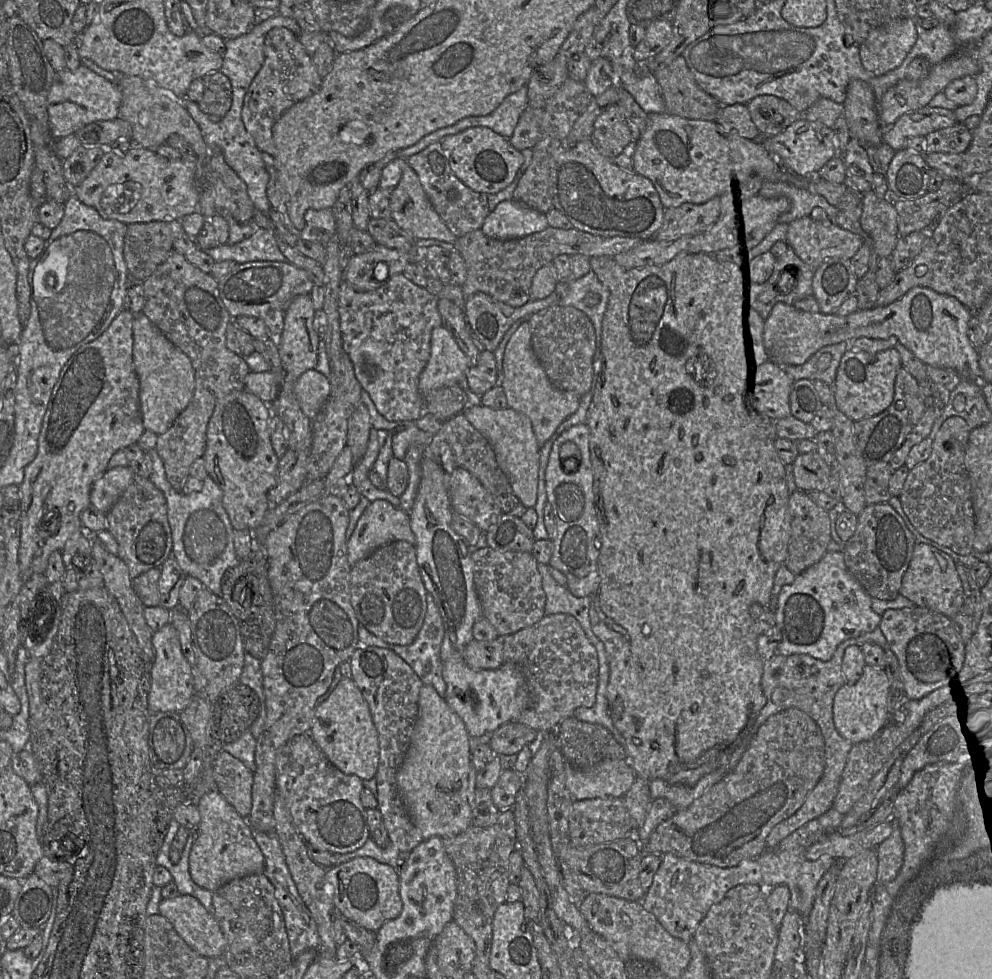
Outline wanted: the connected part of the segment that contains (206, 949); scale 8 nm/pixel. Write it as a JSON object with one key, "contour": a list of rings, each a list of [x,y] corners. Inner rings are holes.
{"contour":[[[179,894],[162,899],[159,914],[173,925],[179,936],[198,954],[210,959],[225,953],[227,940],[219,923],[193,896]]]}

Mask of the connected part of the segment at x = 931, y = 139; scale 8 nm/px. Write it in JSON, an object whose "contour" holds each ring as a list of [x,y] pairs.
{"contour":[[[958,122],[952,127],[931,132],[925,136],[925,154],[944,152],[958,154],[964,152],[972,140],[972,131],[964,123]]]}

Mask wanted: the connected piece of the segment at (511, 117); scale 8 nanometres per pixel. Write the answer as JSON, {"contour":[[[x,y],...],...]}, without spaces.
{"contour":[[[524,85],[518,91],[508,95],[490,114],[466,117],[451,126],[435,130],[421,138],[414,145],[399,150],[397,158],[408,159],[410,156],[419,153],[430,144],[436,141],[441,142],[447,135],[459,133],[470,127],[489,127],[496,133],[509,139],[514,133],[523,111],[528,105],[527,93],[527,85]]]}

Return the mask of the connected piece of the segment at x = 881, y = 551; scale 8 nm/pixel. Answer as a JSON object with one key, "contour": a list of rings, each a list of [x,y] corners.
{"contour":[[[888,502],[866,505],[857,515],[854,534],[843,543],[845,565],[867,594],[871,598],[894,600],[916,545],[915,537],[895,509]]]}

